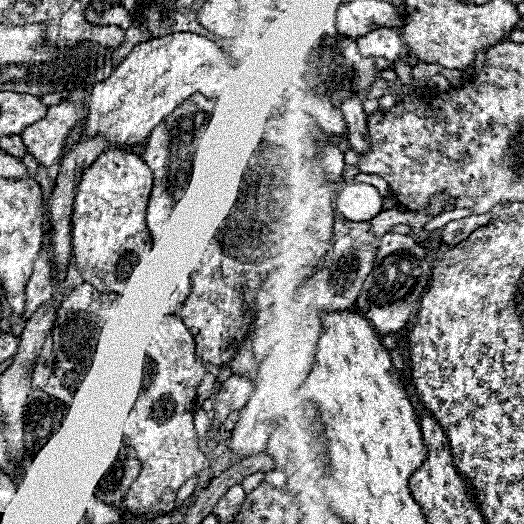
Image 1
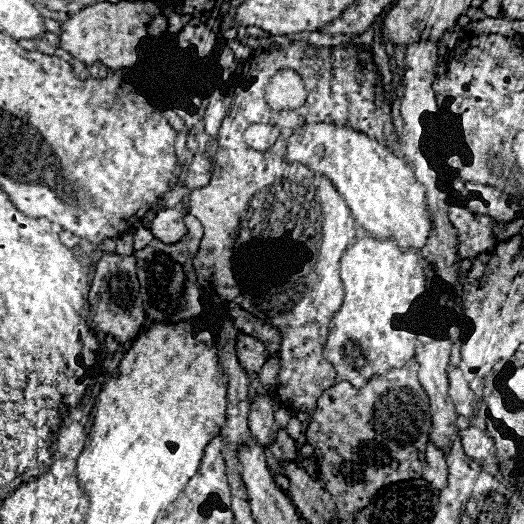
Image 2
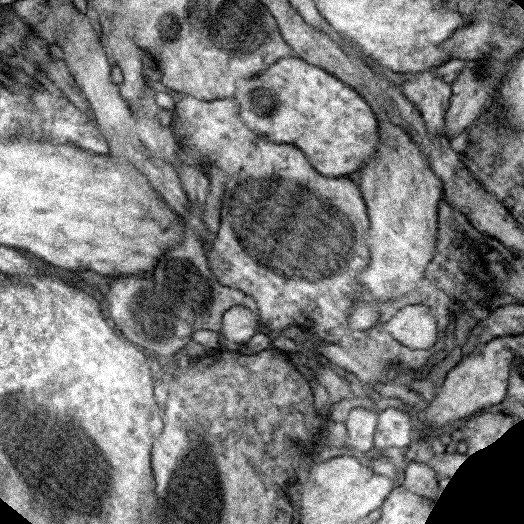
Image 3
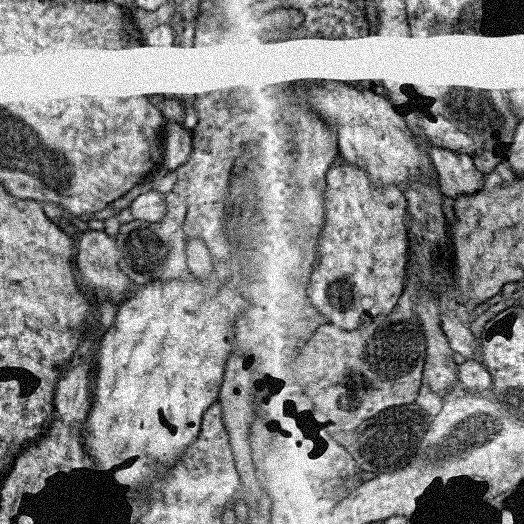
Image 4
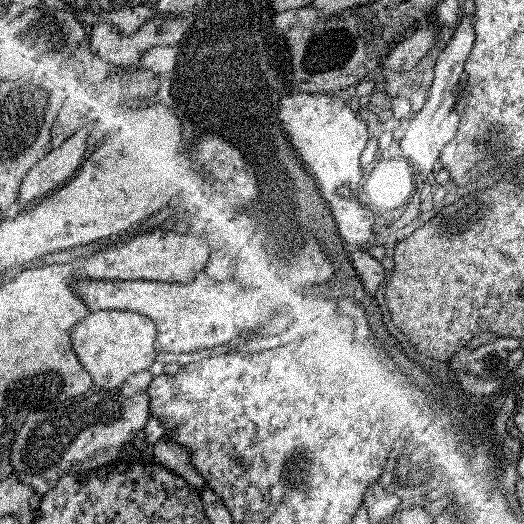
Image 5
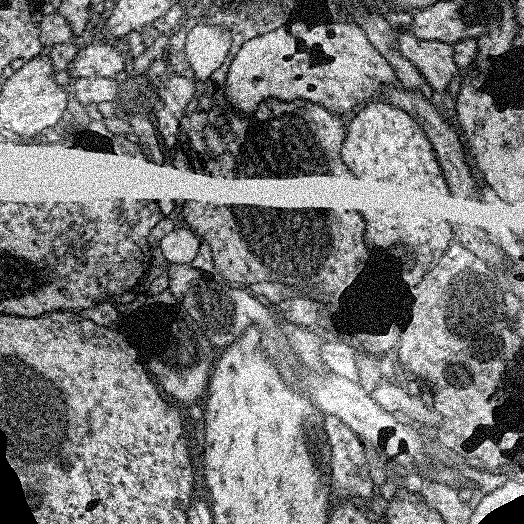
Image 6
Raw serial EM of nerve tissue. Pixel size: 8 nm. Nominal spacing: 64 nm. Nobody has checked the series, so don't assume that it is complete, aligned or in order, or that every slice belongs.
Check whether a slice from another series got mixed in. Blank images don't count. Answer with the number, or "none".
5

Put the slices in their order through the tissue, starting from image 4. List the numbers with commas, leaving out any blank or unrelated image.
4, 2, 3, 6, 1

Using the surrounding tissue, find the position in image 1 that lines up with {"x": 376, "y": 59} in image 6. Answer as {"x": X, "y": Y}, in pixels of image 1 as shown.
{"x": 93, "y": 118}

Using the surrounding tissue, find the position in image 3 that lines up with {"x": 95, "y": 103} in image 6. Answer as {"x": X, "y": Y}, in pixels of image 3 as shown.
{"x": 345, "y": 428}

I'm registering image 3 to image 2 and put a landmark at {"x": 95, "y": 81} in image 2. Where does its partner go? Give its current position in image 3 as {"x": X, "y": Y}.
{"x": 297, "y": 477}

